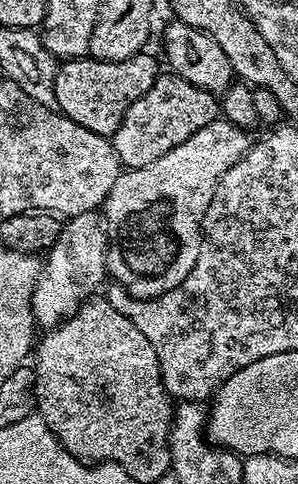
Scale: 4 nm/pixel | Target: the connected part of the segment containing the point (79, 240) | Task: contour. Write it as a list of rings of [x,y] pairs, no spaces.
[[[102,212],[82,213],[63,221],[61,235],[57,235],[57,243],[53,243],[53,247],[47,250],[39,277],[35,281],[31,311],[40,330],[53,329],[67,317],[72,317],[77,307],[81,307],[81,303],[89,300],[98,290],[95,288],[104,284],[108,276],[108,244],[109,229]]]

